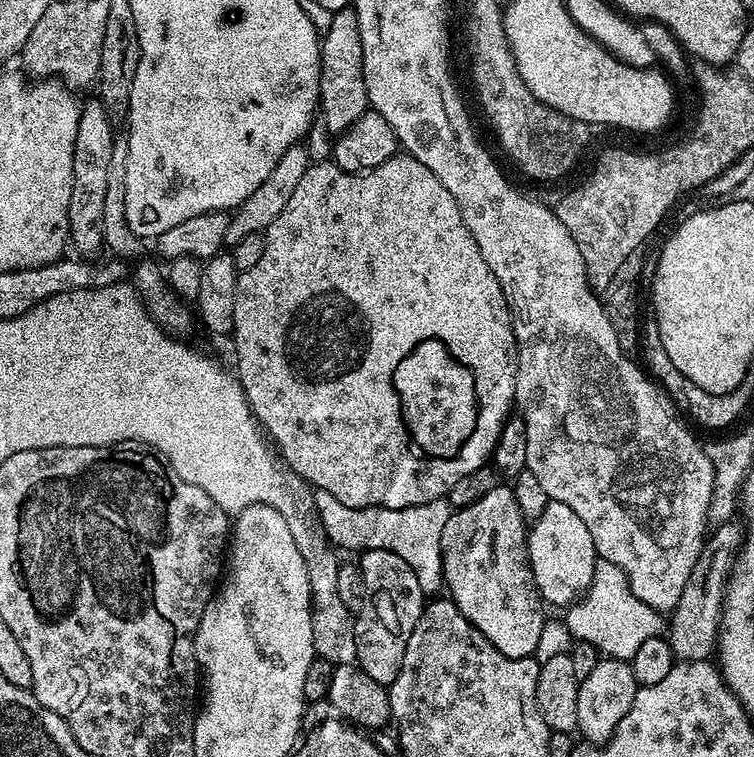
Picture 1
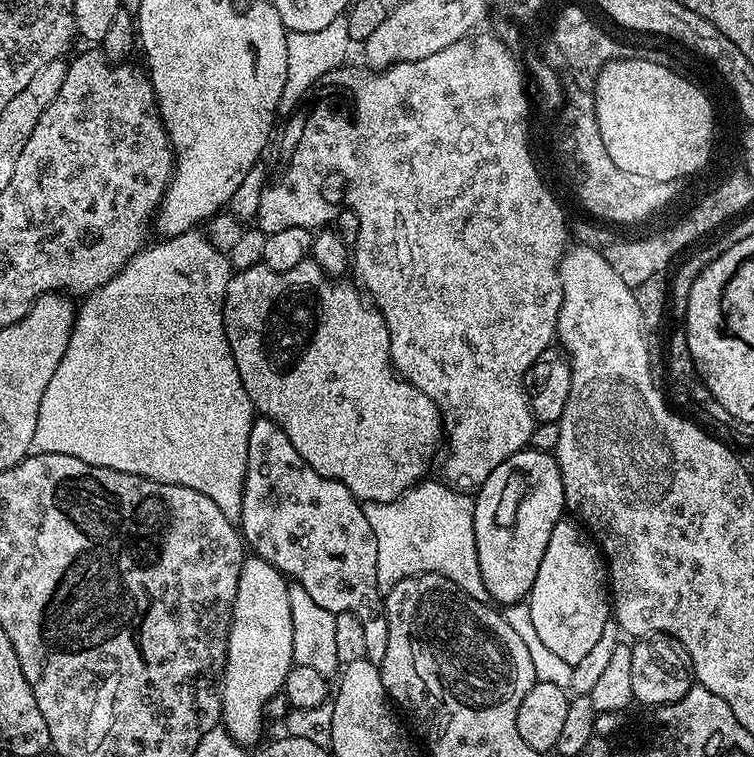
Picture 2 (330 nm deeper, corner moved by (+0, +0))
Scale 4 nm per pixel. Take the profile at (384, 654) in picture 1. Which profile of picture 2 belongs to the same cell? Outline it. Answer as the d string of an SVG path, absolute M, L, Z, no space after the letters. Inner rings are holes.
M267 418L253 419L250 426L238 531L255 555L276 567L289 581L303 586L318 606L335 613L356 613L366 630L366 659L380 665L382 658L386 658L388 627L380 605L382 592L376 586L378 542L374 542L374 530L370 530L370 522L366 522L364 504L350 494L342 482L326 478L311 468L306 458L294 450L284 431Z

